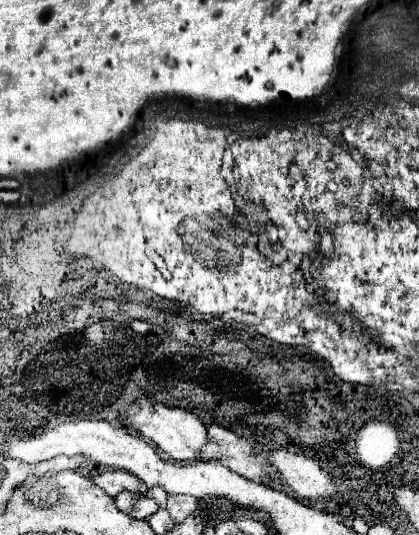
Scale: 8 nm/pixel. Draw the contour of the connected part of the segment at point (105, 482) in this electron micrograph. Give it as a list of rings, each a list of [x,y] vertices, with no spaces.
[[[108,470],[108,472],[100,472],[92,478],[92,482],[96,486],[100,486],[102,490],[106,490],[106,494],[116,496],[122,490],[134,490],[134,492],[144,492],[146,486],[130,472],[120,472],[120,470]]]

